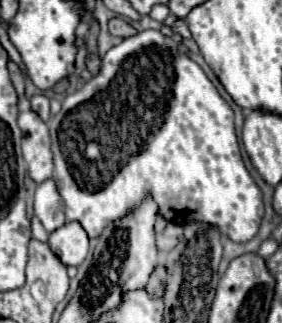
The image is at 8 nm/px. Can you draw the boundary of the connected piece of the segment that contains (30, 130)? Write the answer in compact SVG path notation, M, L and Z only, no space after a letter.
M31 109L19 111L17 123L23 131L23 157L29 163L29 175L41 183L53 173L51 137L45 121Z

